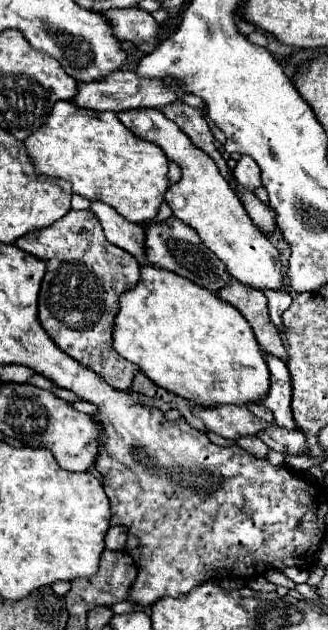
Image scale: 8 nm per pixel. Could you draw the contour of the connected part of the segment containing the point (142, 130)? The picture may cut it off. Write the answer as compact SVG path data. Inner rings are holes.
M131 109L122 111L117 116L134 135L150 143L156 143L166 153L168 159L176 161L182 167L182 179L176 185L172 185L164 195L174 217L186 223L188 227L192 227L200 235L202 243L210 251L214 251L218 259L226 263L228 273L234 279L260 291L282 289L284 275L282 275L282 263L280 263L278 249L252 223L238 195L234 195L230 183L220 175L216 163L210 157L206 157L198 147L194 147L188 135L174 121L166 119L162 111L158 109Z

